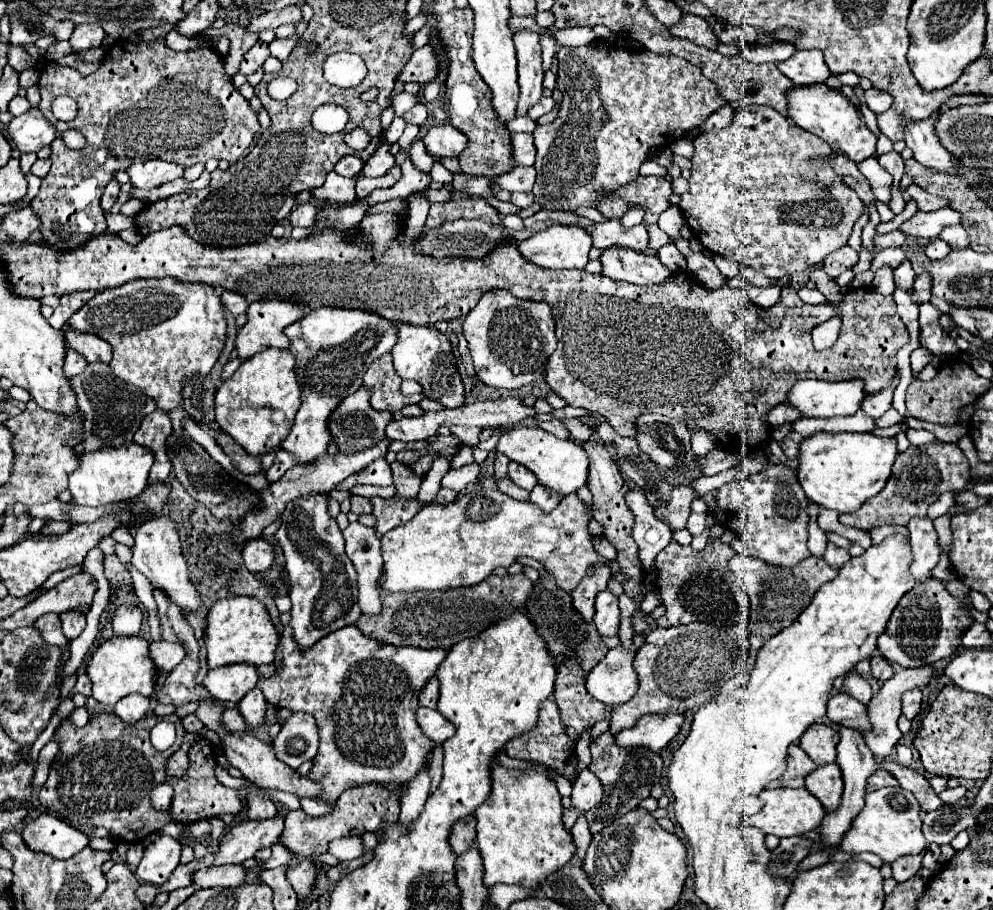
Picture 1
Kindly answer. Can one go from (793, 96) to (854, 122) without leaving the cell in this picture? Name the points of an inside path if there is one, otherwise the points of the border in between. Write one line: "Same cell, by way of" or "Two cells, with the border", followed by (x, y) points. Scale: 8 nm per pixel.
Same cell, by way of (823, 105)

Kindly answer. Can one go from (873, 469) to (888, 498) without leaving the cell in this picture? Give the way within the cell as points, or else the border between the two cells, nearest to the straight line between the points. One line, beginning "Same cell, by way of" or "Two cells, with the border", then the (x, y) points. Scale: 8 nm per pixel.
Two cells, with the border (868, 502), (871, 498), (879, 495), (880, 491), (884, 490), (894, 466)

